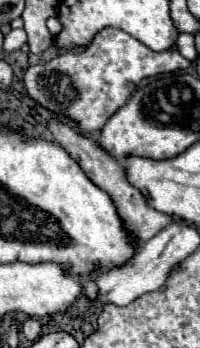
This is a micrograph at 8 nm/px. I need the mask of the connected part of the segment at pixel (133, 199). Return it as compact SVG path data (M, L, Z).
M53 120L53 122L49 124L49 128L51 128L51 132L53 132L53 138L71 154L71 158L75 158L75 162L79 162L79 166L83 168L83 172L87 174L87 178L89 178L95 186L99 186L101 190L105 190L105 192L111 196L111 200L113 200L113 204L115 204L115 208L117 208L117 214L119 214L119 218L121 218L121 222L123 222L123 228L129 232L131 240L133 240L137 246L145 244L149 238L153 238L153 236L159 234L165 226L171 224L171 216L169 216L169 214L163 214L163 212L157 212L155 208L151 208L151 206L147 204L145 196L141 194L141 190L137 190L135 186L129 184L127 172L125 172L125 164L121 164L119 160L111 158L103 148L99 148L99 144L97 144L95 140L91 140L91 138L75 132L73 128L69 128L67 124L63 124L63 122L59 122L59 120Z

